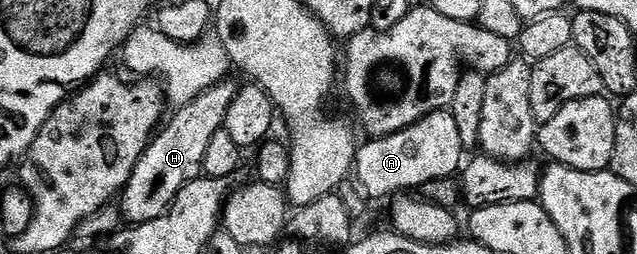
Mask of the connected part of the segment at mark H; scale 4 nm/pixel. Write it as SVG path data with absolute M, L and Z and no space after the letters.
M230 81L217 83L215 87L210 87L203 95L196 97L196 101L177 108L178 116L155 134L121 192L120 215L125 222L127 219L130 225L141 225L156 221L169 211L182 186L202 175L204 149L208 149L208 141L212 141L212 137L223 130L228 105L232 105L235 90L235 84L230 84Z

